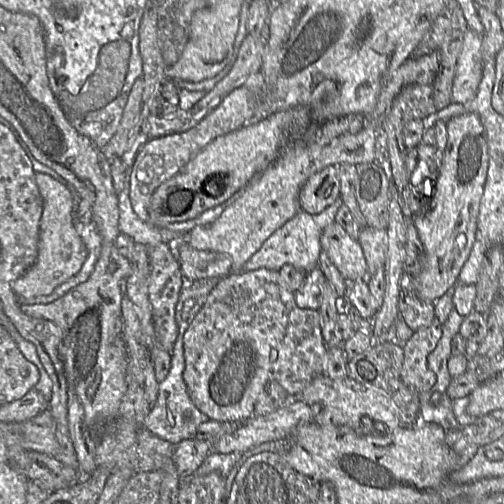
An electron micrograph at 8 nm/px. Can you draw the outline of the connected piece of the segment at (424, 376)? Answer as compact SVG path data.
M435 321L428 327L413 332L409 340L402 344L404 350L404 362L401 370L401 379L406 386L418 394L429 390L436 382L436 375L428 367L427 357L435 349L443 332L443 324Z

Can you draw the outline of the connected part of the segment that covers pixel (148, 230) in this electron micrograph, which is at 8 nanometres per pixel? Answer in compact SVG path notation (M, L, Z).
M129 176L126 177L125 186L118 193L119 202L119 228L121 234L132 238L136 243L152 246L163 243L185 240L187 234L178 234L142 221L134 212L129 196Z

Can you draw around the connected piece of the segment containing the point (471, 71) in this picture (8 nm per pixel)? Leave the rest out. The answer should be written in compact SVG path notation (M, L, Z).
M468 29L457 60L451 92L452 103L464 104L475 98L483 77L481 45L481 34Z

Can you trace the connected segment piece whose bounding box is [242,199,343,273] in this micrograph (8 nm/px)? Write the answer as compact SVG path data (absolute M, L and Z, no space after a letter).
M338 199L318 214L299 211L265 240L260 249L244 264L242 270L267 268L279 271L283 265L291 264L307 273L318 267L319 255L322 251L321 233L327 226L335 222L335 215L342 204L341 200Z

